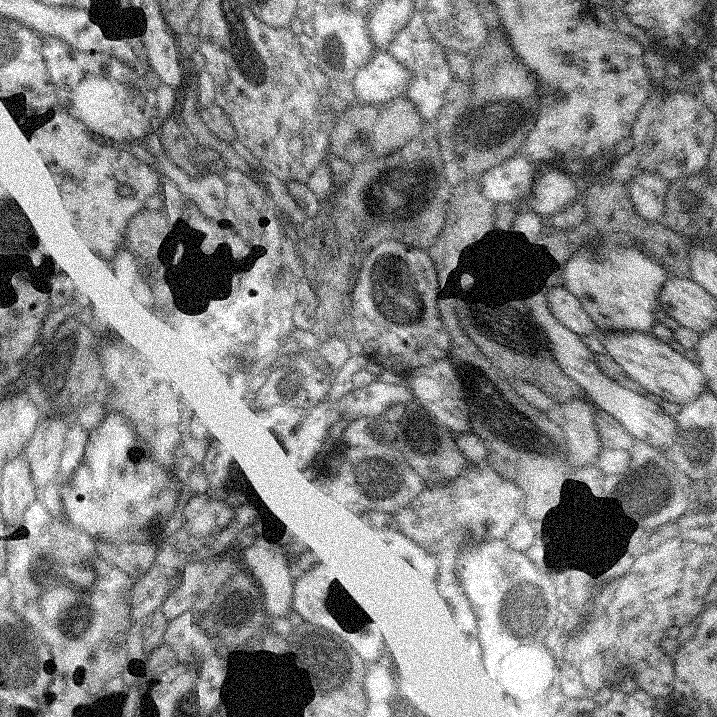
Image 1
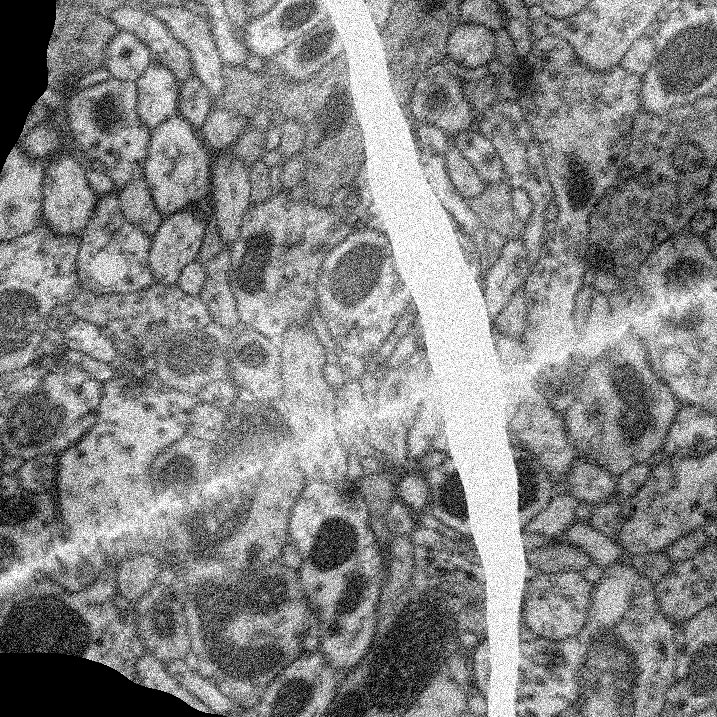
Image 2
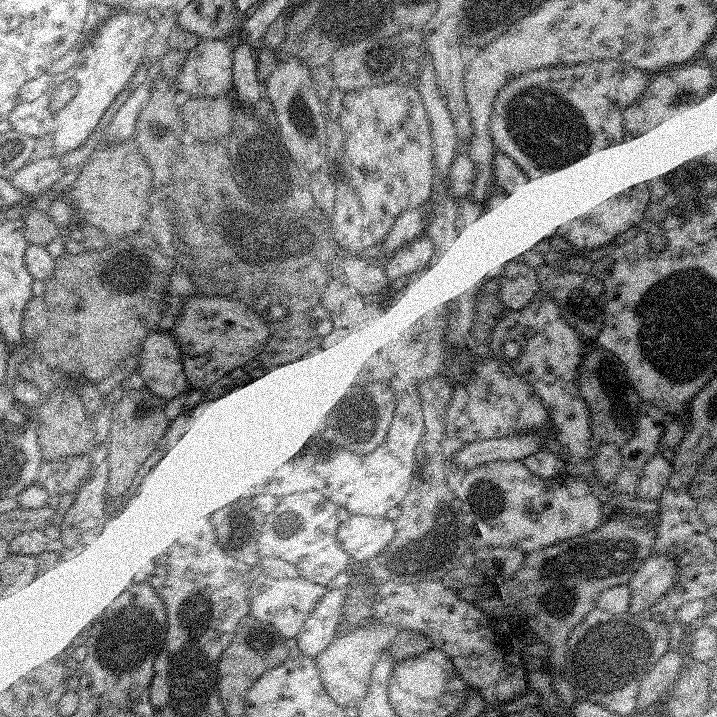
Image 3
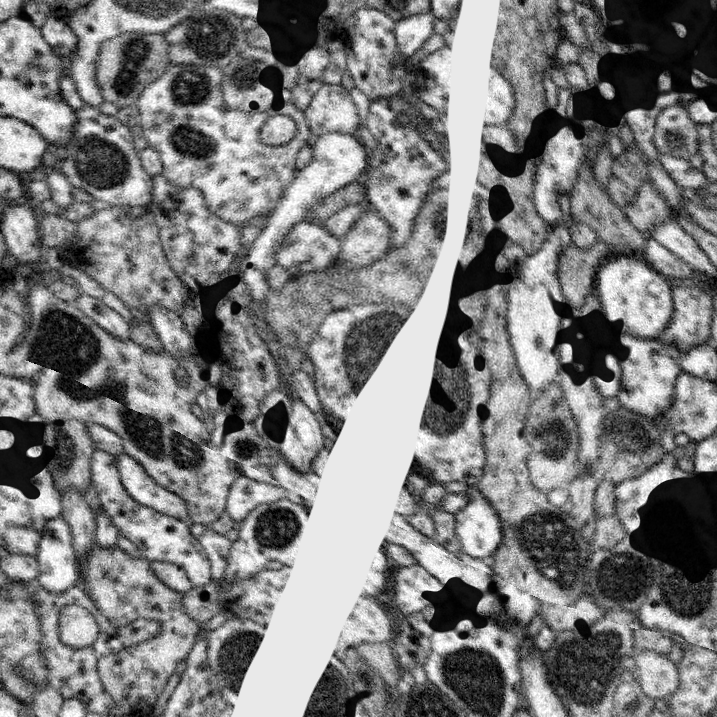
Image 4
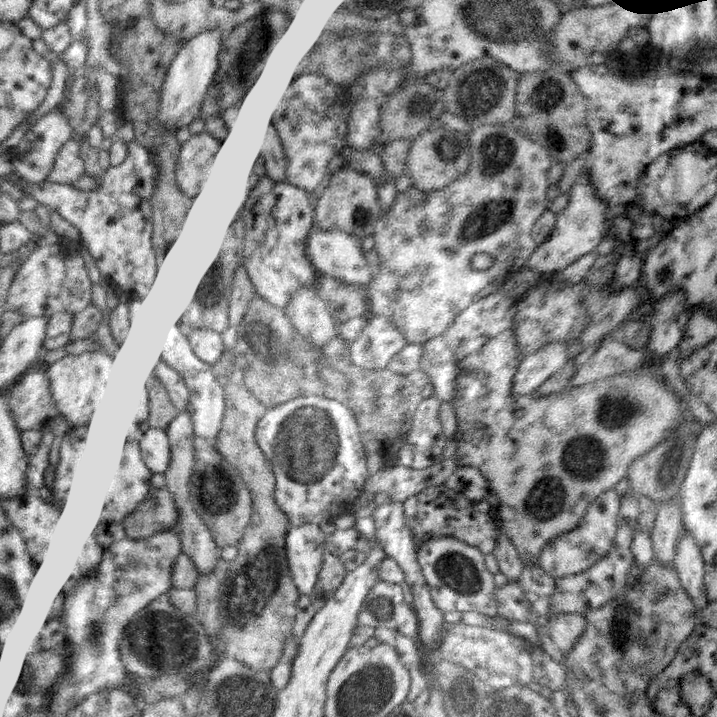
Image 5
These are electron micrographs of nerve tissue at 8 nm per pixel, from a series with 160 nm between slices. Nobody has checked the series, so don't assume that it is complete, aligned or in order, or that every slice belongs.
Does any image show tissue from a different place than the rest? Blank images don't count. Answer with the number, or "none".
none

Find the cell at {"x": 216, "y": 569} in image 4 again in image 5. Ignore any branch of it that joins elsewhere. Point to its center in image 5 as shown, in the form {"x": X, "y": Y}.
{"x": 509, "y": 600}

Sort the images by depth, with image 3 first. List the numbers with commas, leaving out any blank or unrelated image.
3, 1, 5, 4, 2

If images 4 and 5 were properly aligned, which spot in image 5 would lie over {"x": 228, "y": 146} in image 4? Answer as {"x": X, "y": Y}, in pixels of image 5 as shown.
{"x": 464, "y": 220}

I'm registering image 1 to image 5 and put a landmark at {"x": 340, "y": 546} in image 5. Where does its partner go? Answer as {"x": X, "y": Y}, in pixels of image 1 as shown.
{"x": 394, "y": 400}

